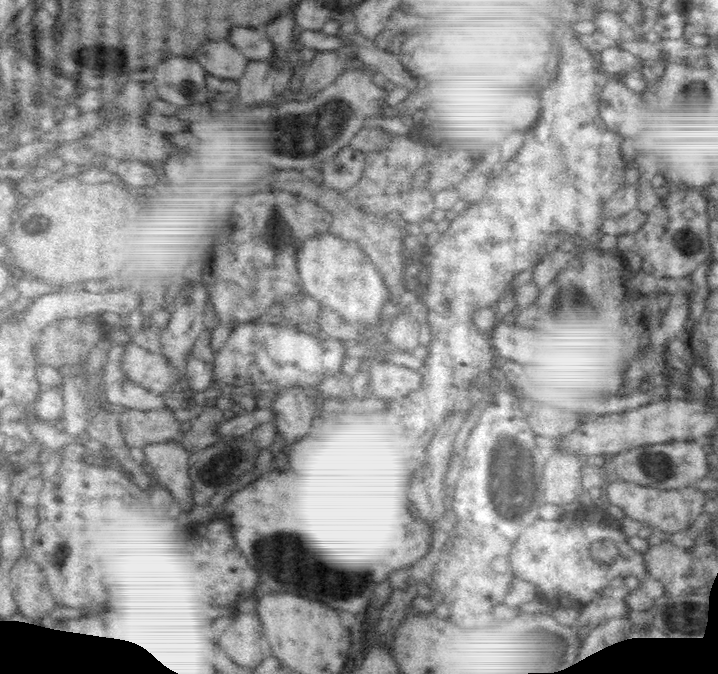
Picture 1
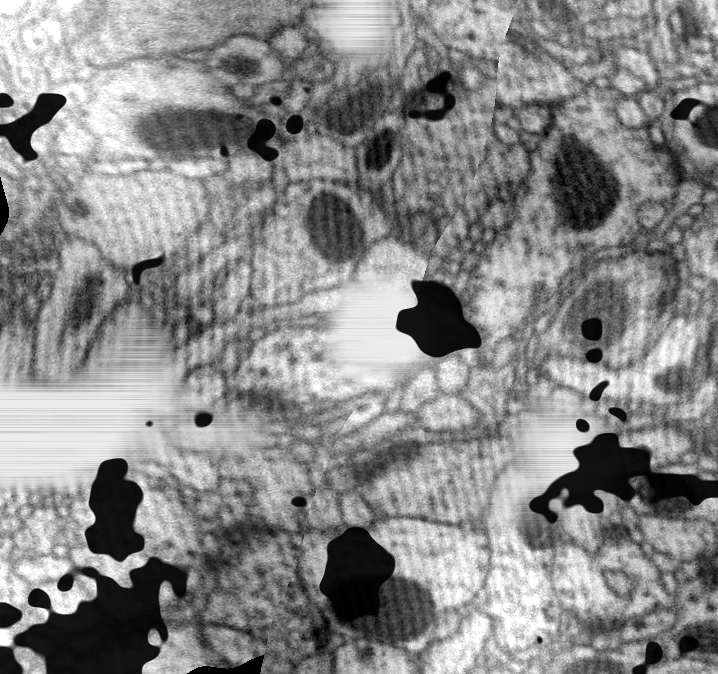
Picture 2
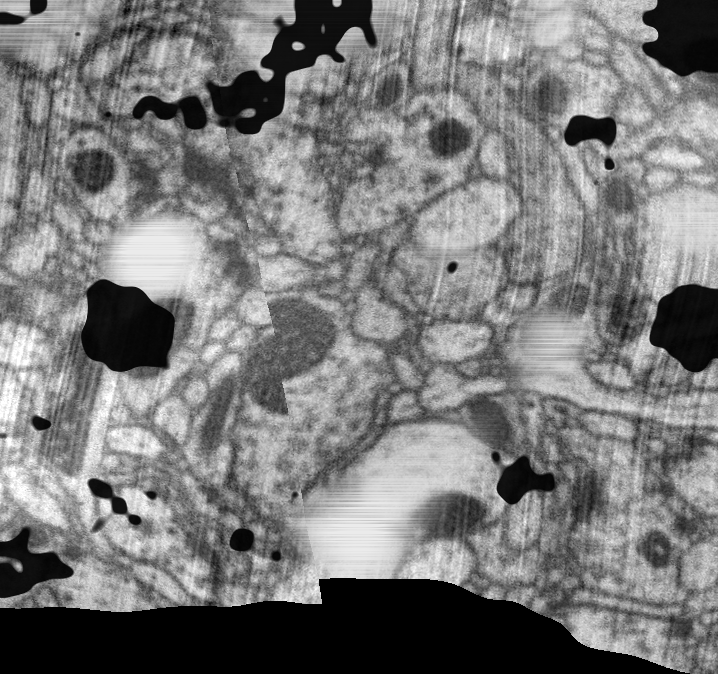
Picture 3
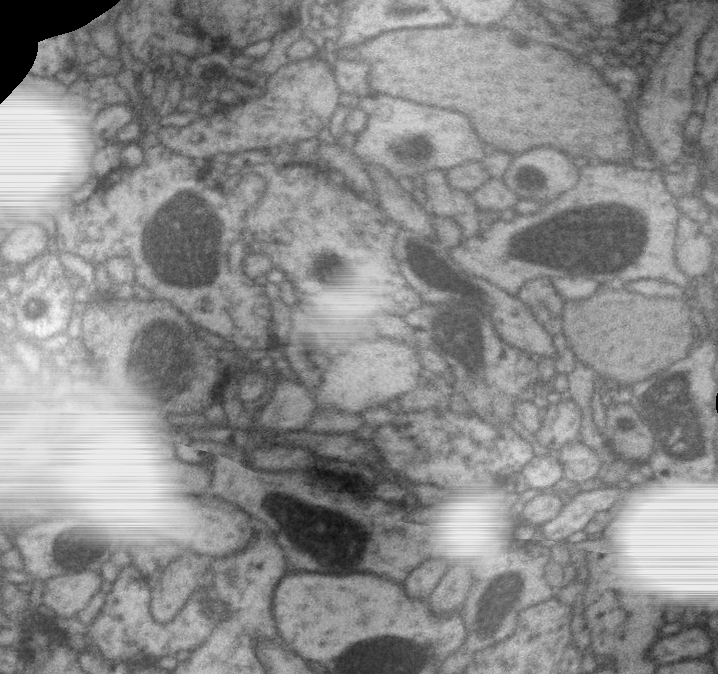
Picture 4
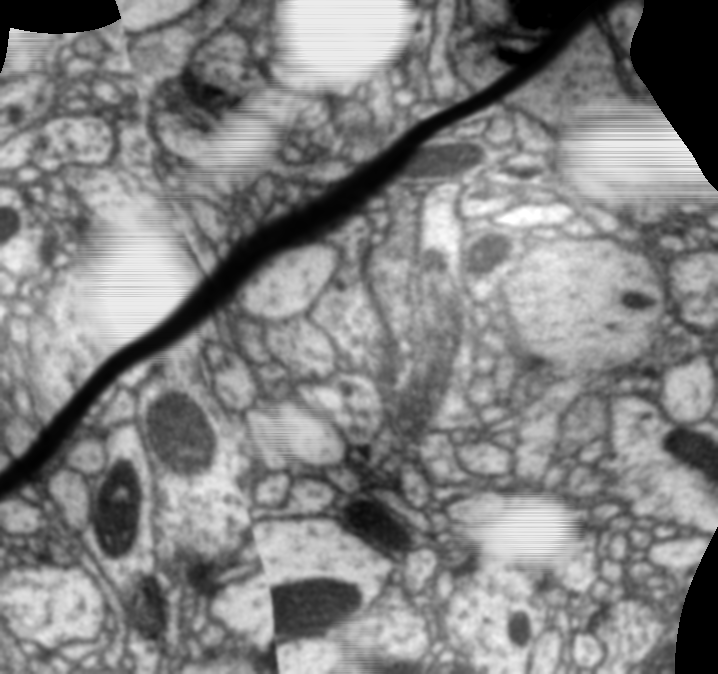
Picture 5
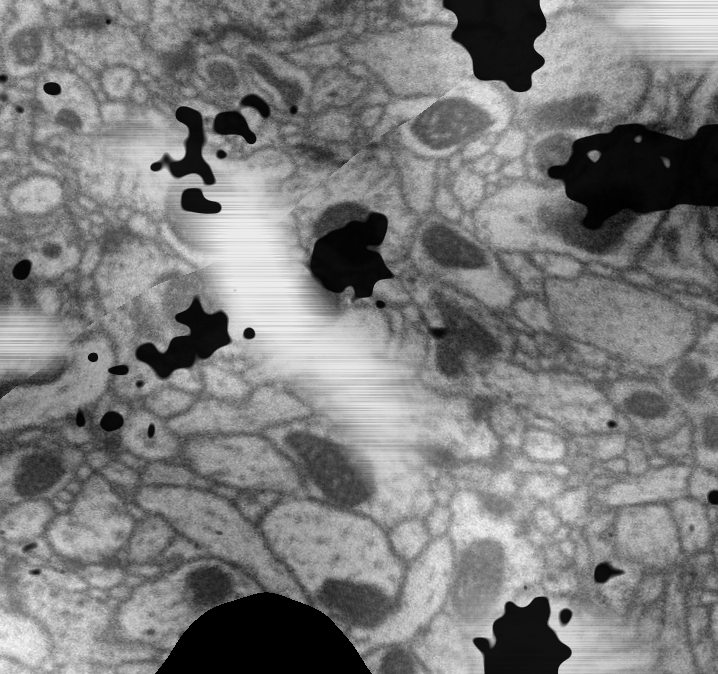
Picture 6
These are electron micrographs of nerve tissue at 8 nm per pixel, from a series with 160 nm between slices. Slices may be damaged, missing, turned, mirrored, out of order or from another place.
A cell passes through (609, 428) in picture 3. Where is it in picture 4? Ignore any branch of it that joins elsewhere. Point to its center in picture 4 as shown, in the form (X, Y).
(542, 507)

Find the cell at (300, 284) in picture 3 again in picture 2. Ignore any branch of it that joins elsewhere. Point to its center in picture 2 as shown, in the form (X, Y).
(664, 373)

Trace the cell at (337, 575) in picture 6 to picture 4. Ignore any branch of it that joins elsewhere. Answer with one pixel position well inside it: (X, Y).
(362, 630)

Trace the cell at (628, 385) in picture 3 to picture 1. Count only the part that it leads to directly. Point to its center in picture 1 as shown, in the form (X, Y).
(148, 370)

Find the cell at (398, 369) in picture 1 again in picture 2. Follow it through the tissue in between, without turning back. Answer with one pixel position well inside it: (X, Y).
(446, 412)

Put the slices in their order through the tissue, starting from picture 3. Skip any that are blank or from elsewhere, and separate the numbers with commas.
3, 5, 1, 2, 4, 6

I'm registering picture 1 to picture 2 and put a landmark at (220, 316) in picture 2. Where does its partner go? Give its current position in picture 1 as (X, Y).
(181, 325)

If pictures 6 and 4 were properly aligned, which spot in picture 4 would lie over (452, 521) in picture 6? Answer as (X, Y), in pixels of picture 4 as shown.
(465, 570)

